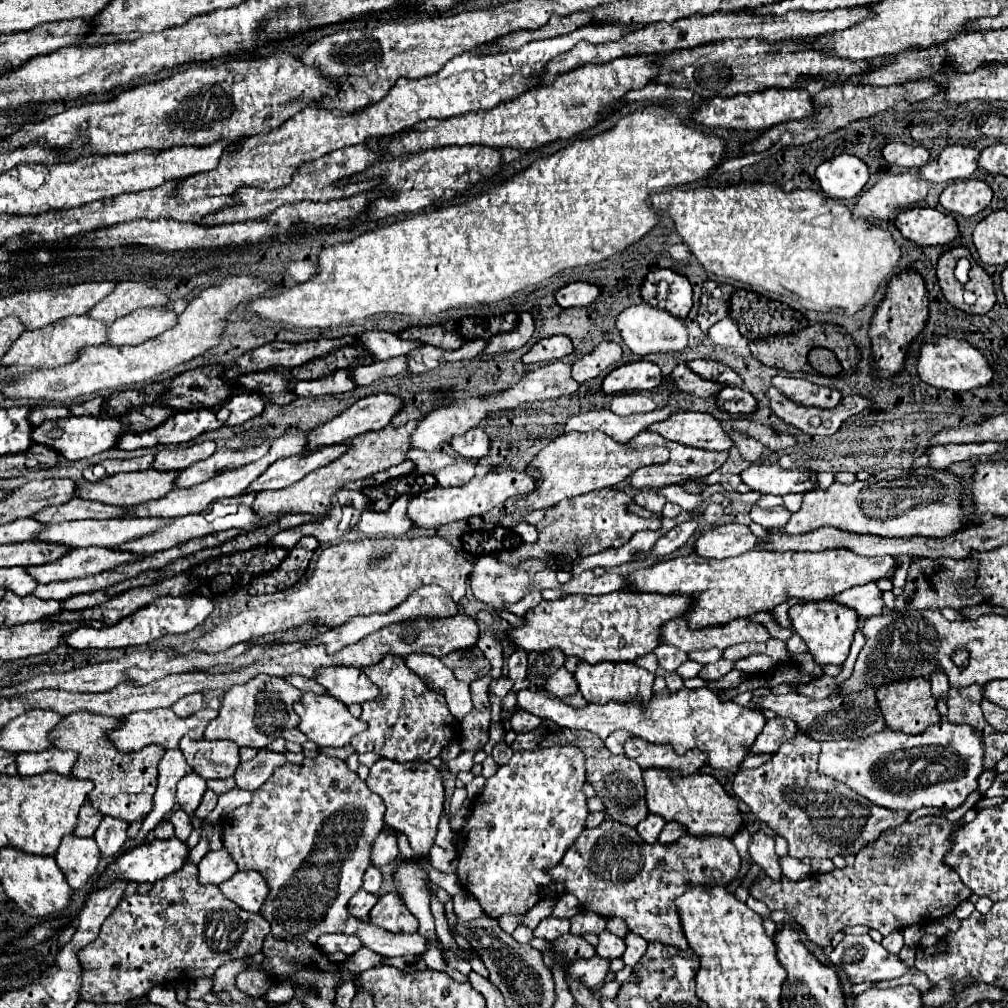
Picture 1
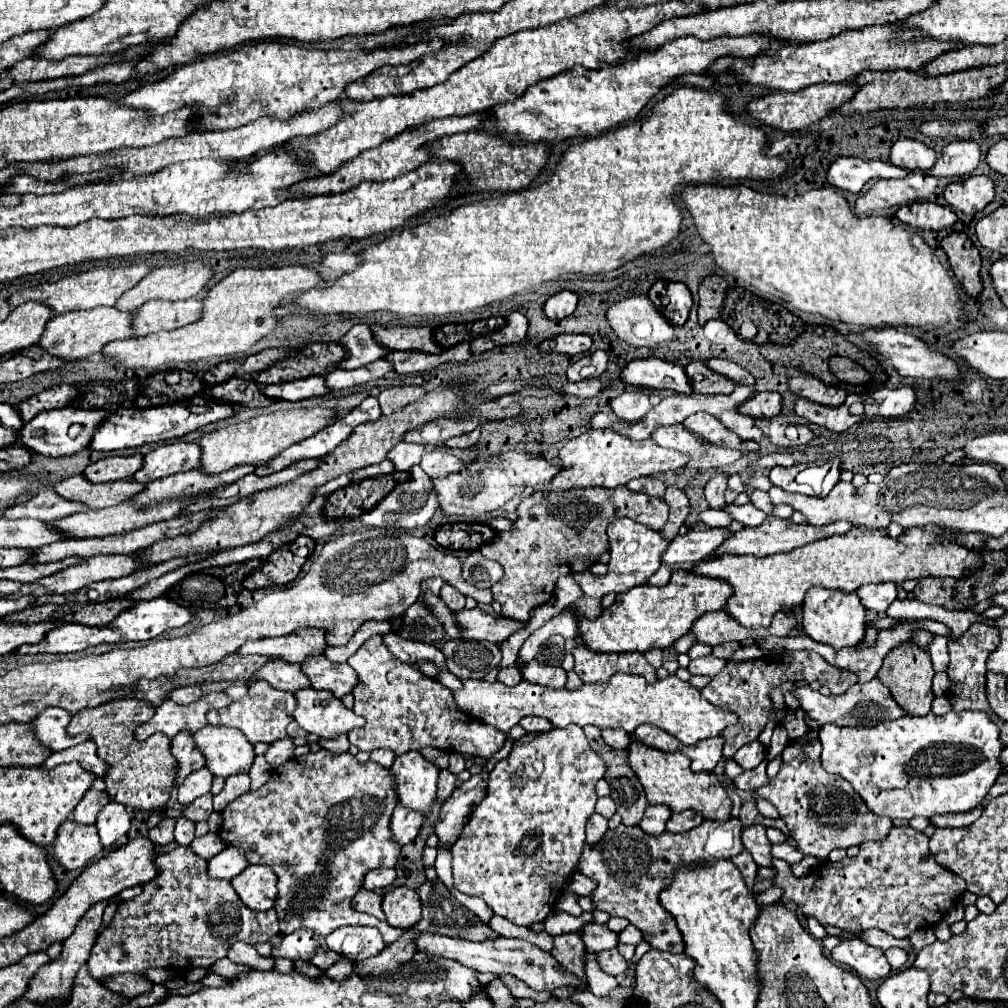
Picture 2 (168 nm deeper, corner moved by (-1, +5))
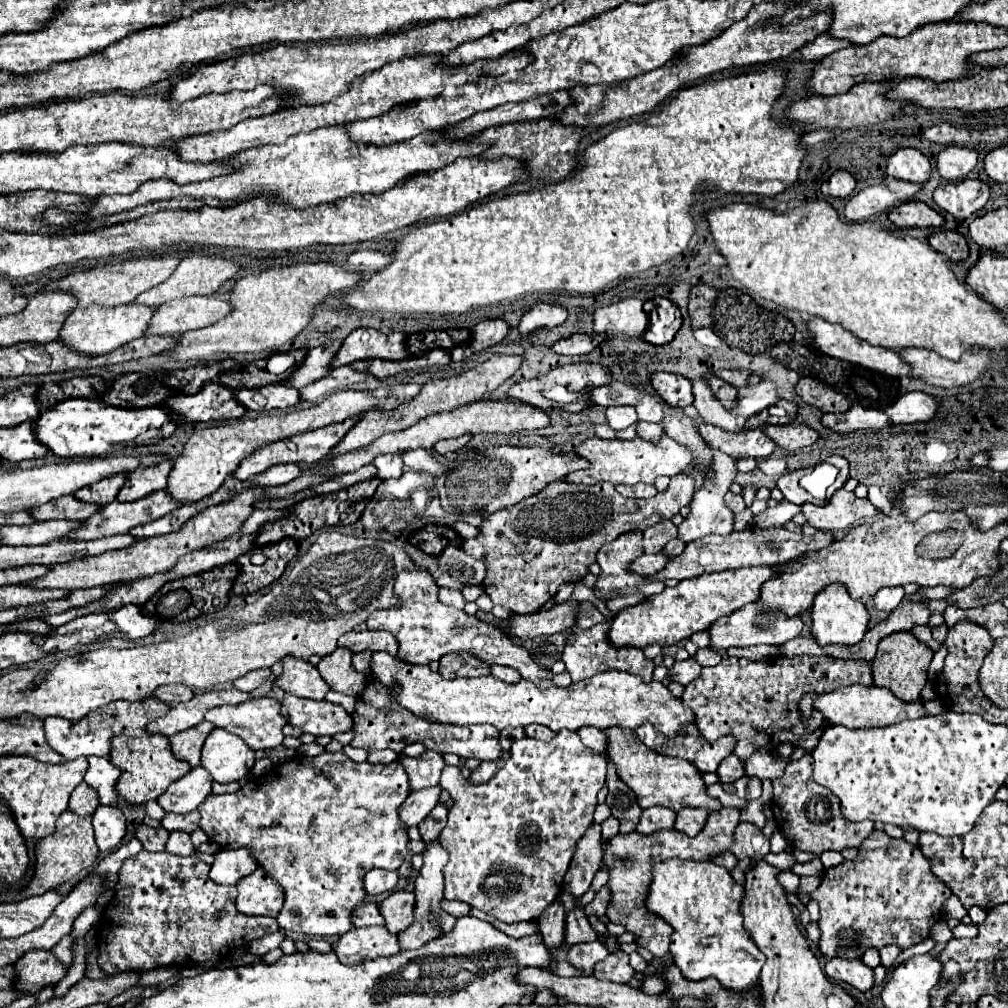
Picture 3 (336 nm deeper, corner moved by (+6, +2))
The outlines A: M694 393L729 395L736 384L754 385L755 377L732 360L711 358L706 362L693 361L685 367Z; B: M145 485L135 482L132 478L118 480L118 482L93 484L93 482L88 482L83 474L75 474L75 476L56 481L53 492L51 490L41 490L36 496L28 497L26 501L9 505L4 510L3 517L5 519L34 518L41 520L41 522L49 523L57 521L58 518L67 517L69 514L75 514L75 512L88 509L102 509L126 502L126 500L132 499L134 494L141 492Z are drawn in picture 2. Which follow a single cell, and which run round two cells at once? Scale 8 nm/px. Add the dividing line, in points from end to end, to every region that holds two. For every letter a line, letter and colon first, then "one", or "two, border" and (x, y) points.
A: two, border (706, 362), (711, 369), (725, 375), (736, 383)
B: two, border (53, 491), (68, 500), (81, 501), (88, 508)

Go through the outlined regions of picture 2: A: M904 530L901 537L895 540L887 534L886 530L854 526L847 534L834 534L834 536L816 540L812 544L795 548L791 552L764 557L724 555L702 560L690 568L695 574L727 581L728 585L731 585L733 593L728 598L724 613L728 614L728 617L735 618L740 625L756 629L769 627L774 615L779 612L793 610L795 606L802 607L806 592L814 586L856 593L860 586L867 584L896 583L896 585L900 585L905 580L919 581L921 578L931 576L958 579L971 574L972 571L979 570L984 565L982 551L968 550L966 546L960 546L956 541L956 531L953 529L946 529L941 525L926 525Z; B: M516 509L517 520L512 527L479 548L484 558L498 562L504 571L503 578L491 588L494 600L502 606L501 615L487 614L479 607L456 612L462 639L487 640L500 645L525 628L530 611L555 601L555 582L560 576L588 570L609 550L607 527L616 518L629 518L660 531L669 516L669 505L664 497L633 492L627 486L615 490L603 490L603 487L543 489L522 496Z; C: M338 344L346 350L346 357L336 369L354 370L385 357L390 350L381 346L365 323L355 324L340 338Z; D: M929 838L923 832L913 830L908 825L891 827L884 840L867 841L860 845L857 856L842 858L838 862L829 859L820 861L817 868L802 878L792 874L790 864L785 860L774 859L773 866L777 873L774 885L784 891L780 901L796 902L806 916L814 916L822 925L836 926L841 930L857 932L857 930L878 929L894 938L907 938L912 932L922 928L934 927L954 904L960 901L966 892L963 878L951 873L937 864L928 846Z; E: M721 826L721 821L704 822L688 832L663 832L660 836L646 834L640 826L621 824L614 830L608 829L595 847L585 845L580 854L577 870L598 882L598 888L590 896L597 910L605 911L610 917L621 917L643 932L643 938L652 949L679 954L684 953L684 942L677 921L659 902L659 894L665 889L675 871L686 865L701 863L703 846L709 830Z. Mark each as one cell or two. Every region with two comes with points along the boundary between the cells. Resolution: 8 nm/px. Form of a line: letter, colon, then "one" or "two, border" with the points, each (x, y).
A: one
B: two, border (501, 615), (514, 619), (526, 622)
C: one
D: one
E: one

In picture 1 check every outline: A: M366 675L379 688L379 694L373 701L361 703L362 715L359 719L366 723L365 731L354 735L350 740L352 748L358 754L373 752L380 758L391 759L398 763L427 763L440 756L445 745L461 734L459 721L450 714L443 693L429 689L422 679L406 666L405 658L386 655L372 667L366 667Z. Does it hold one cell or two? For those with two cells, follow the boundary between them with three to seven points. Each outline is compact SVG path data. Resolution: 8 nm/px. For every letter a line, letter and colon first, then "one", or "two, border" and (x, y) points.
A: one

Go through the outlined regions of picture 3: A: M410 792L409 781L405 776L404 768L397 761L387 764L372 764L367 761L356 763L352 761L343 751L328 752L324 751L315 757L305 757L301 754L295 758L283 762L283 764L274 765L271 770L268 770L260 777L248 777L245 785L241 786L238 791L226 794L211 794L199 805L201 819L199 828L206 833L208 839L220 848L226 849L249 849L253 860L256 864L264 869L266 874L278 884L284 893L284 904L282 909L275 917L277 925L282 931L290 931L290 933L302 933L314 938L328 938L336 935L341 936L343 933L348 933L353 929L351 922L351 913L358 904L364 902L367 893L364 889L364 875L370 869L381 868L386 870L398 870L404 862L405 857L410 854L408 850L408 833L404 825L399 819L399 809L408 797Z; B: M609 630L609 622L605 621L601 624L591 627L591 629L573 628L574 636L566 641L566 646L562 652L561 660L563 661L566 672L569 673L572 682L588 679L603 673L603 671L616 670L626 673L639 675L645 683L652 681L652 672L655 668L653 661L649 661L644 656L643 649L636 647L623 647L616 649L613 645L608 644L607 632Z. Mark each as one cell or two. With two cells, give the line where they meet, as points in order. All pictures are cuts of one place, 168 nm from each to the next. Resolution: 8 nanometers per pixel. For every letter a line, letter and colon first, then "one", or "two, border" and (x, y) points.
A: one
B: one

